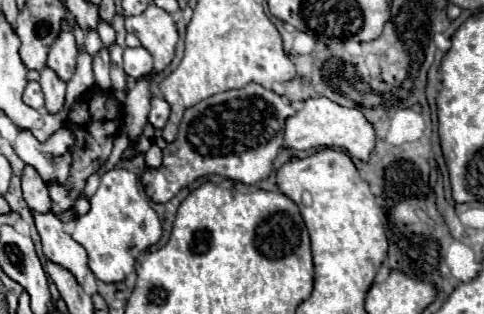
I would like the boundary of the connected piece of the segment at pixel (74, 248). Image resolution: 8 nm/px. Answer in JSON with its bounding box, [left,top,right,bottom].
[34,211,90,285]

